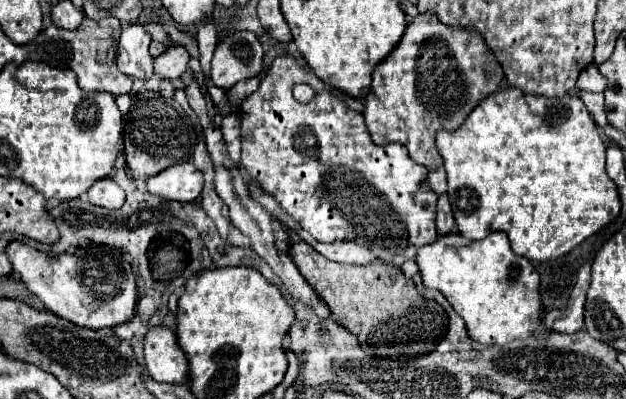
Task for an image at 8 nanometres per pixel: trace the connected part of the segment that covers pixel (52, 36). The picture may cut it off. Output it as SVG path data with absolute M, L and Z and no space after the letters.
M106 17L100 21L84 19L82 27L76 31L66 31L56 25L50 25L42 31L40 37L36 37L36 57L40 61L50 63L52 67L68 67L78 75L78 85L84 91L108 91L114 97L126 95L132 89L132 79L118 71L114 63L114 51L118 49L122 23L114 17Z

